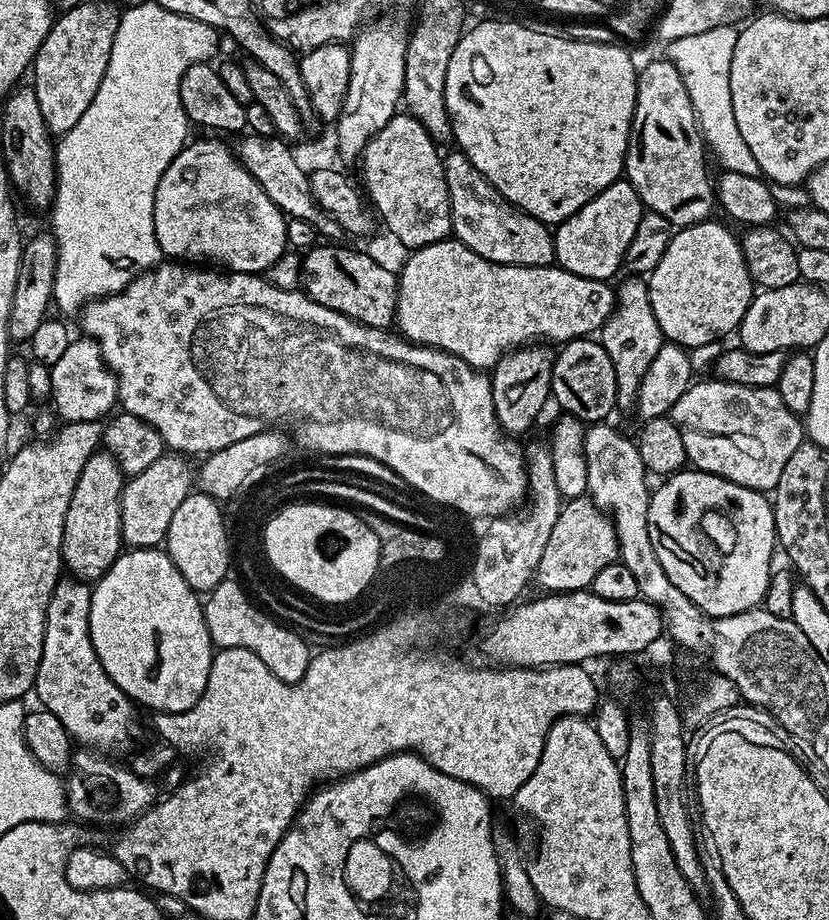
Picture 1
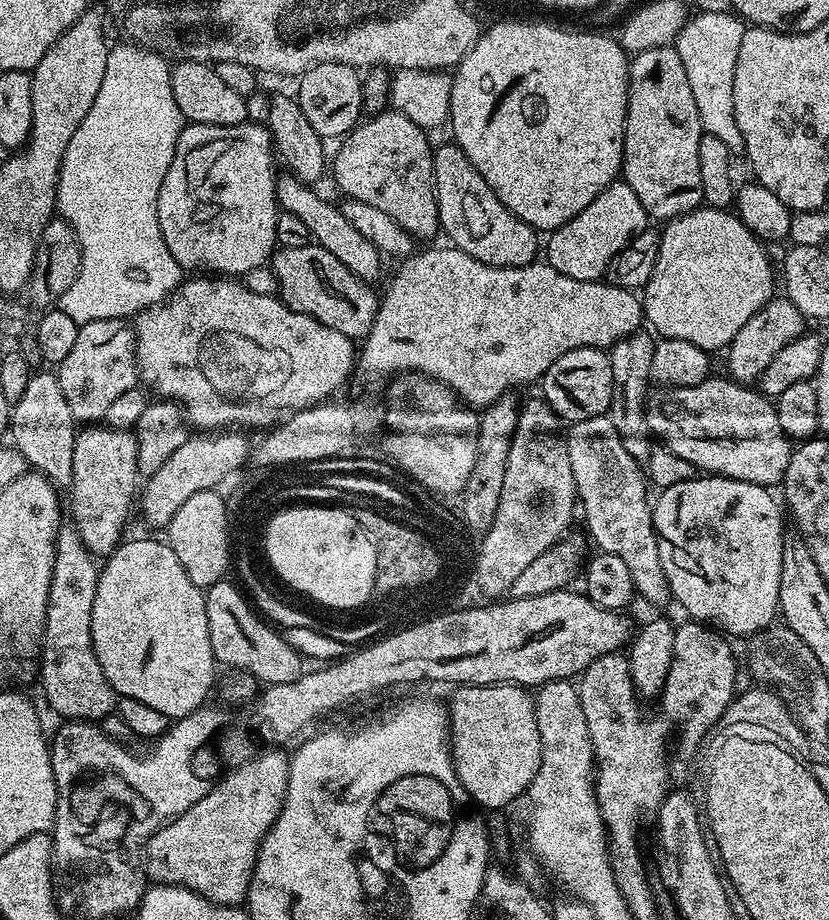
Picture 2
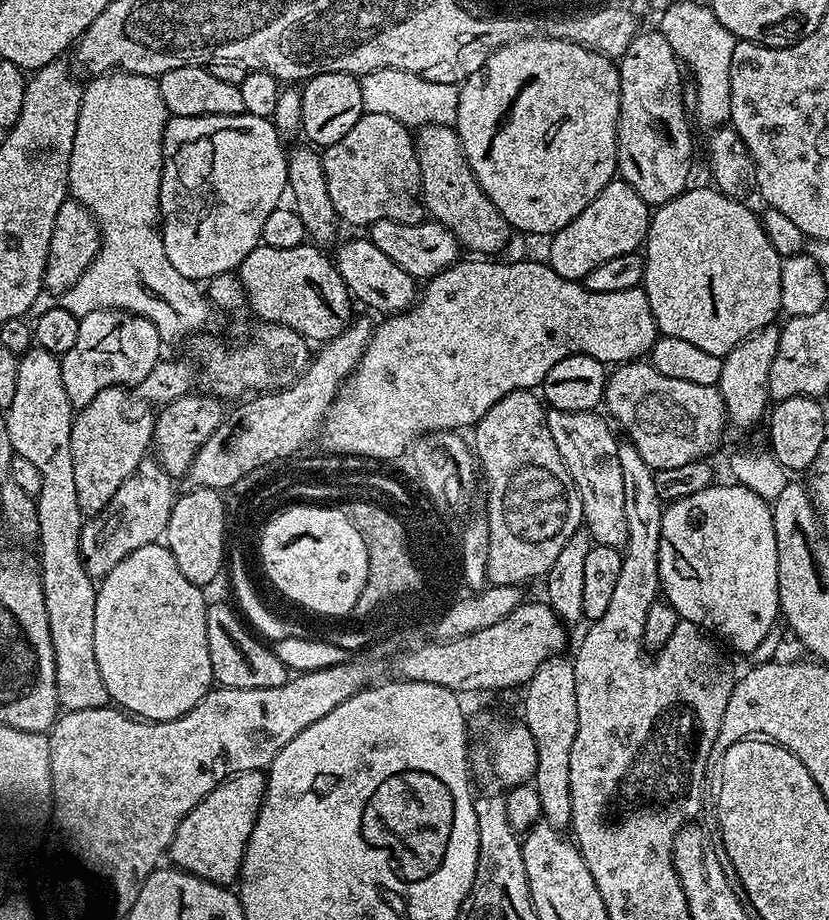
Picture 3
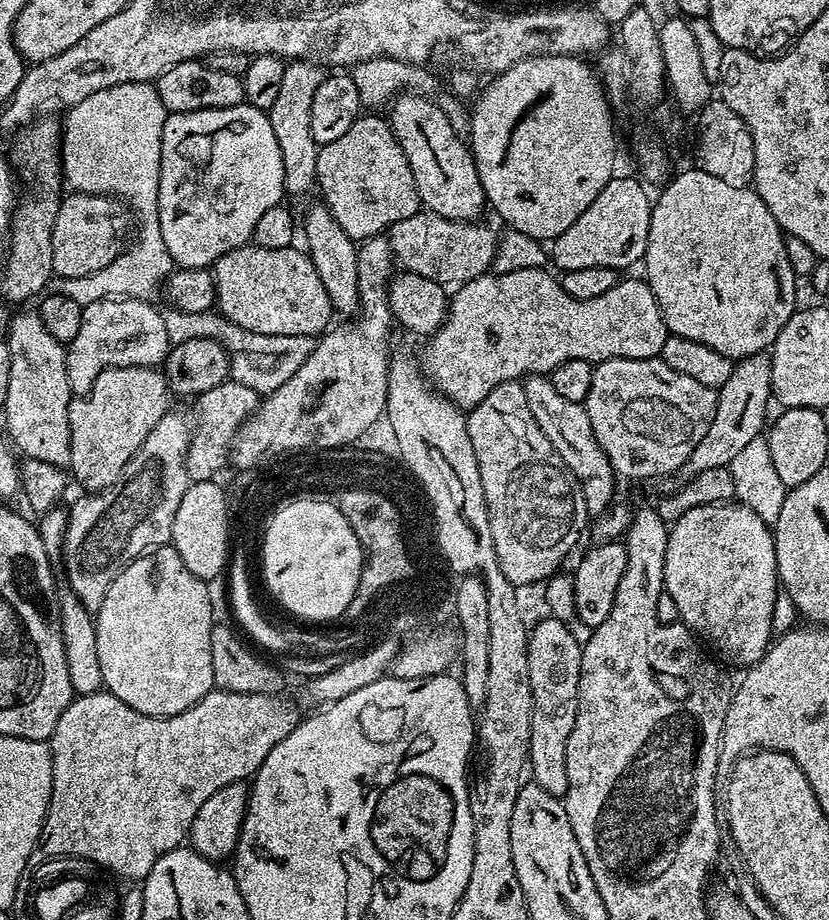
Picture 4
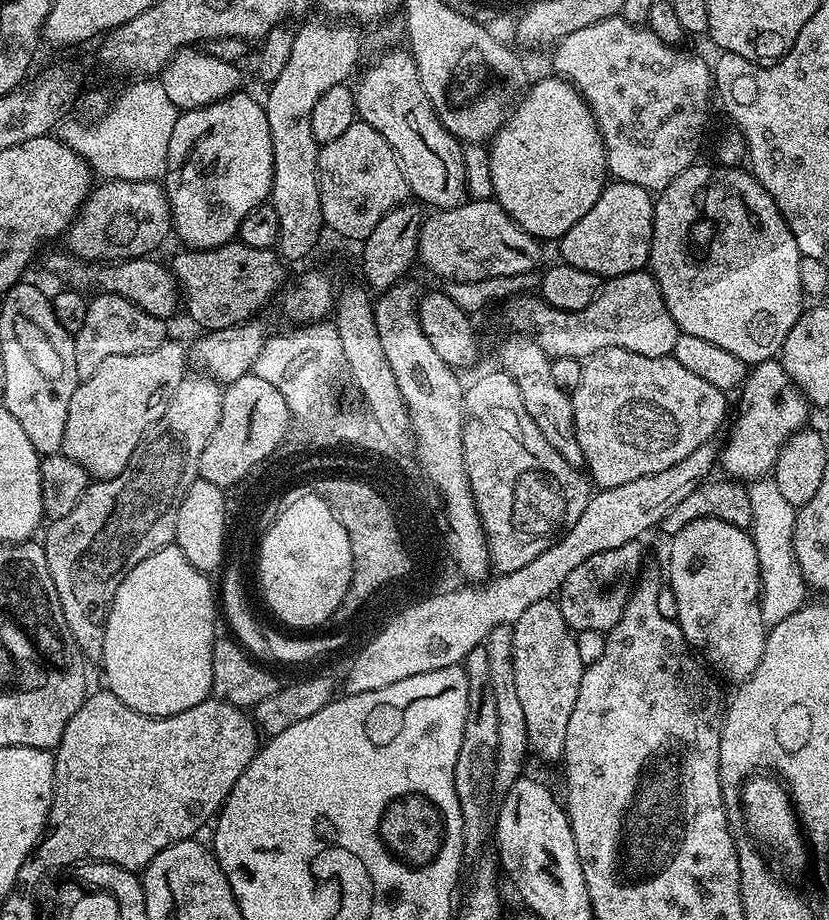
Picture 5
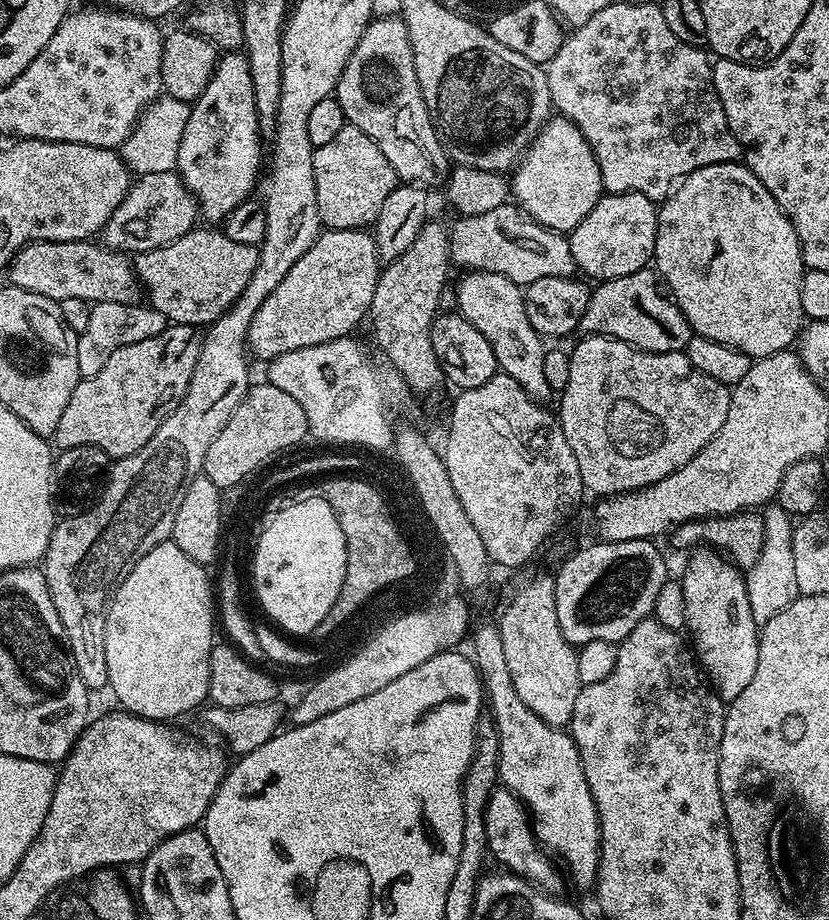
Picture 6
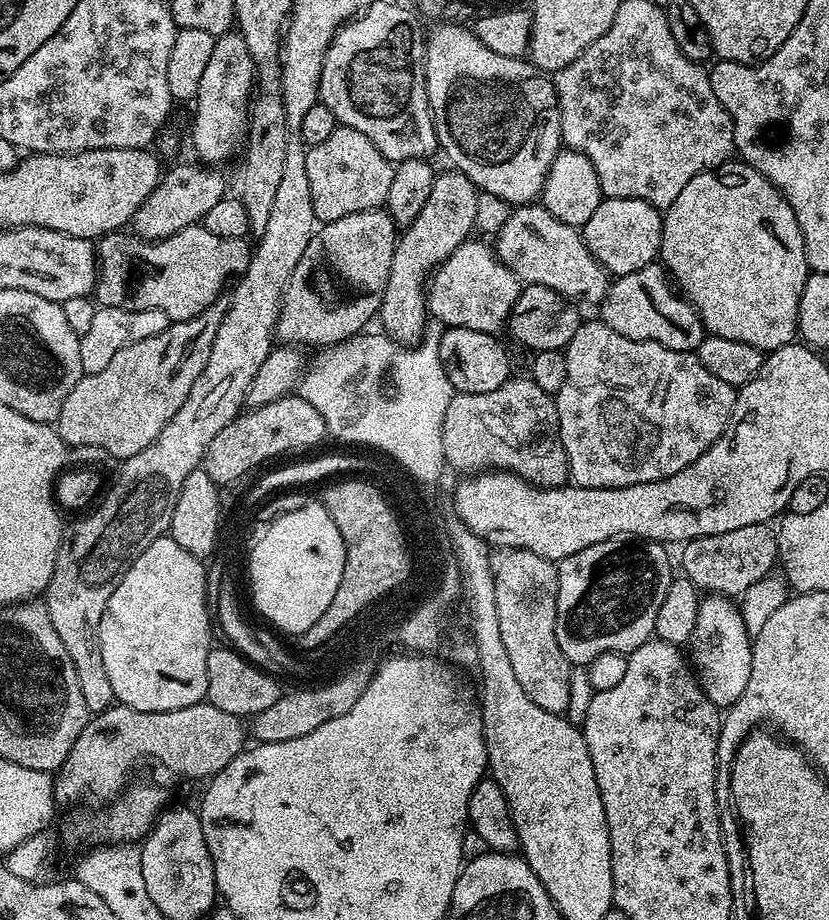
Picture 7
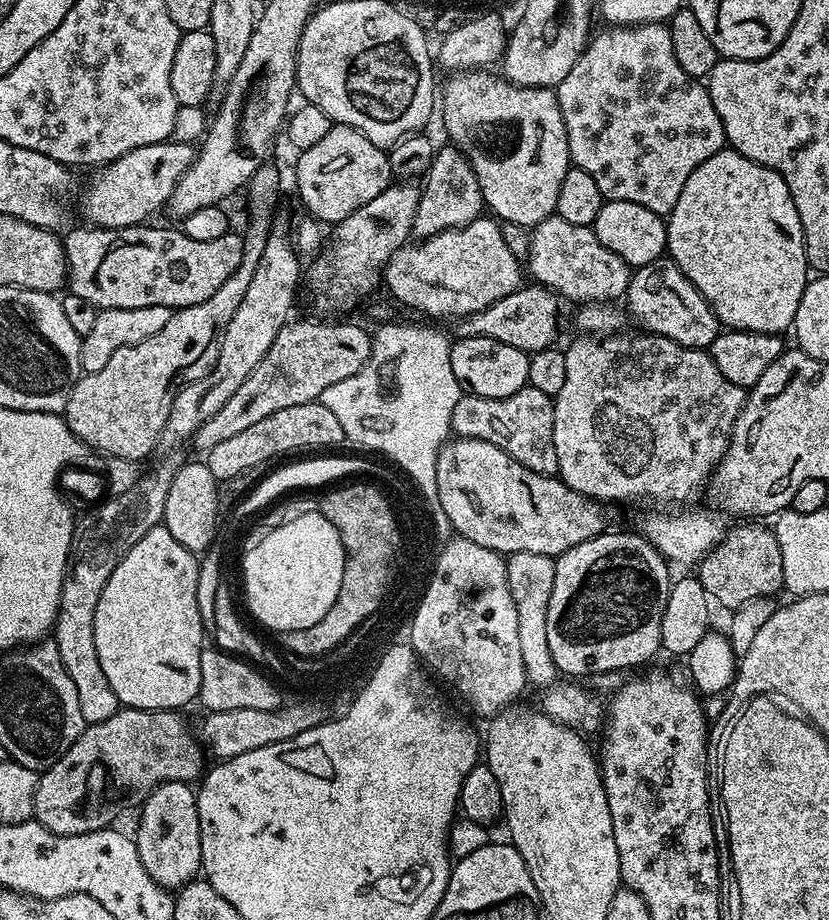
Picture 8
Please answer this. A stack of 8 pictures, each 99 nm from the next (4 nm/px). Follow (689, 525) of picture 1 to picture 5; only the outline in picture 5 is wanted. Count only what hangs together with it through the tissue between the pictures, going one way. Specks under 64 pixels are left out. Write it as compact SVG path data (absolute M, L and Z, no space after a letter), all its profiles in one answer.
M698 518L690 522L690 526L682 526L682 530L671 537L670 544L672 549L668 552L666 580L674 590L674 602L678 602L675 621L682 634L697 653L703 656L704 652L703 659L721 677L729 676L735 682L747 680L750 674L754 674L758 662L762 662L766 635L760 609L760 567L751 535L745 529L730 522L722 522L718 518Z

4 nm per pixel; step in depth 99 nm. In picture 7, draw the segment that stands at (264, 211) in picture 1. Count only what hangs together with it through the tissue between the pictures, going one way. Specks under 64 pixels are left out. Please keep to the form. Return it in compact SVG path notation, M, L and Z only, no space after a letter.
M233 30L216 37L214 51L210 54L210 62L202 73L202 82L198 85L198 94L194 101L196 113L192 116L192 148L196 151L195 159L205 166L223 165L223 160L232 151L241 147L248 131L248 113L250 101L254 95L256 64L250 58L250 50L246 46L246 38L239 30Z

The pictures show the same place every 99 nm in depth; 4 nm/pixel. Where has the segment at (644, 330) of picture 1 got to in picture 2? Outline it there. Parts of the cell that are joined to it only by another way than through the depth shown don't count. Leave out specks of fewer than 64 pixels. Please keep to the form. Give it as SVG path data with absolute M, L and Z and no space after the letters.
M637 330L625 340L612 345L608 352L610 366L614 374L614 394L608 407L608 416L614 422L614 430L622 438L622 446L637 462L646 462L654 447L653 437L648 431L648 414L646 411L646 395L649 393L648 380L653 379L650 362L654 362L656 340L647 331Z

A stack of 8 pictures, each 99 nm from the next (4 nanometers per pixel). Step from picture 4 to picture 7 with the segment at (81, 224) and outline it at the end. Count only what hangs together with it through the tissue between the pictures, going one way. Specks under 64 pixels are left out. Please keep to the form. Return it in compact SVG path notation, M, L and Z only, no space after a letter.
M199 162L176 164L161 175L158 186L150 190L150 198L138 206L132 215L130 228L143 240L165 240L191 224L200 224L208 211L220 200L225 199L224 176L216 166L205 166Z

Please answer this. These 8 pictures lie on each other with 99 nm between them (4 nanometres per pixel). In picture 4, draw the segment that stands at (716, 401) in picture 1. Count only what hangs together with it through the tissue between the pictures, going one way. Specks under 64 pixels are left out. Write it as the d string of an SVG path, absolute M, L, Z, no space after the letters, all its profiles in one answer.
M614 358L599 361L593 367L590 394L586 394L582 403L590 418L594 438L598 438L598 446L602 446L606 458L610 458L610 466L617 477L648 480L651 476L679 473L690 458L694 446L698 446L706 430L710 430L710 422L716 413L716 393L717 389L702 386L702 382L694 382L694 378L678 374L678 370L670 370L670 366L666 366L666 362L659 358Z

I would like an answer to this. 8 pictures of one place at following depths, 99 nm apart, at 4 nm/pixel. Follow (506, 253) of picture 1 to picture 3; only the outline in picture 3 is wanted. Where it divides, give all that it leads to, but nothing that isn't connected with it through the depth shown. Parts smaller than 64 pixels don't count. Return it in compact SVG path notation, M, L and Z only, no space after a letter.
M426 125L415 137L418 166L422 174L420 194L424 198L427 215L437 224L449 228L456 239L472 254L496 254L508 244L510 229L506 218L498 214L494 202L486 198L478 178L470 170L455 127Z

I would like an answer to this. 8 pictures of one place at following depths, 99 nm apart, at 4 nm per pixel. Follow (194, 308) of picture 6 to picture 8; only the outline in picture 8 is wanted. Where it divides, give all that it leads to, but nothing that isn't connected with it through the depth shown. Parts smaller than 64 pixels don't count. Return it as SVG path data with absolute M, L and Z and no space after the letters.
M147 223L137 224L135 228L97 228L83 226L76 228L69 236L63 237L64 253L68 263L67 287L71 295L86 298L86 302L94 302L96 308L121 308L134 310L138 306L166 306L170 309L198 306L198 302L206 302L238 270L242 262L244 249L243 235L230 230L222 238L214 238L210 242L194 242L179 227L148 228Z

